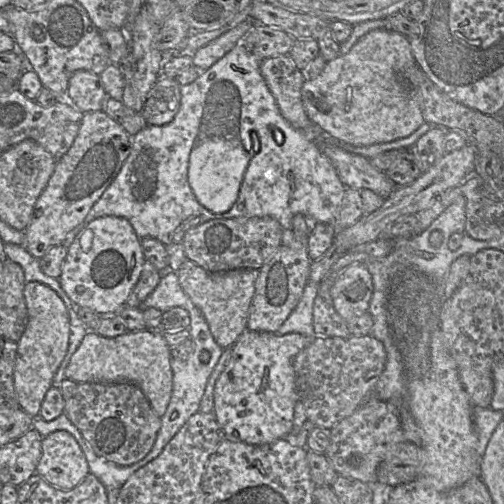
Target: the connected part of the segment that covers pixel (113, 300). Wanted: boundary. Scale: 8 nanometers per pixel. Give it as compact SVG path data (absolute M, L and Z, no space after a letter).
M103 216L91 221L67 249L59 283L77 306L101 316L113 316L128 299L145 262L140 238L129 221L117 216Z

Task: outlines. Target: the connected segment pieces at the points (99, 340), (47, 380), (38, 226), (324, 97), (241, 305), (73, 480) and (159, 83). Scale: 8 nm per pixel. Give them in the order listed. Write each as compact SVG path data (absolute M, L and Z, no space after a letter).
M89 331L70 358L65 378L74 382L131 382L142 390L156 415L161 418L172 394L171 357L170 346L159 331L127 331L110 338Z
M26 282L24 299L27 325L18 343L14 365L14 389L20 408L33 418L39 416L46 392L63 361L69 342L69 315L58 294L40 282Z
M105 112L84 114L78 135L66 154L57 161L24 230L24 248L32 256L41 259L51 247L60 245L67 234L83 222L92 206L119 173L130 154L131 146L132 136Z
M386 28L372 30L362 36L348 53L326 62L317 77L303 83L304 109L326 139L355 146L369 146L405 138L425 123L416 89L417 69L421 68L406 36Z
M186 259L176 274L183 291L203 314L216 343L224 350L231 347L247 330L249 310L259 271L257 269L235 269L209 273Z
M55 431L42 438L36 474L51 486L71 490L90 473L85 455L67 431Z
M160 74L146 96L141 111L147 125L163 126L170 123L180 107L180 85L176 79Z

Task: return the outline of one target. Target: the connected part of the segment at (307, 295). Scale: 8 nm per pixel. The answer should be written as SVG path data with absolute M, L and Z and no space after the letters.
M308 281L299 303L280 326L277 334L298 333L307 338L316 336L313 327L313 304L317 292L318 284Z

